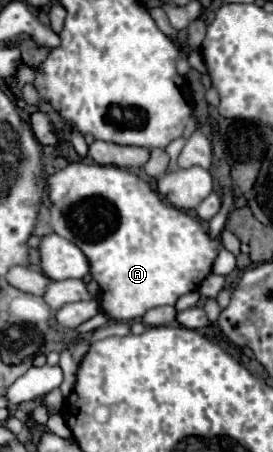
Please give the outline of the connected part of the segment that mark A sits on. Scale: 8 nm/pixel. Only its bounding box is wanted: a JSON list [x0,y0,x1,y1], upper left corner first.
[47,162,221,320]

